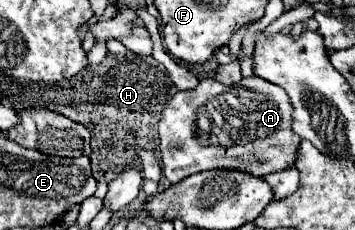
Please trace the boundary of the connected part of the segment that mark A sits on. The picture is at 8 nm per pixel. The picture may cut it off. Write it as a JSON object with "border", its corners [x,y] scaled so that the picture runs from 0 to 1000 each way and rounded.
{"border":[[[727,330],[682,339],[676,365],[648,374],[580,339],[552,383],[501,400],[462,470],[445,574],[456,757],[485,800],[597,730],[670,730],[749,765],[828,713],[845,635],[845,600],[823,574],[811,409]]]}

